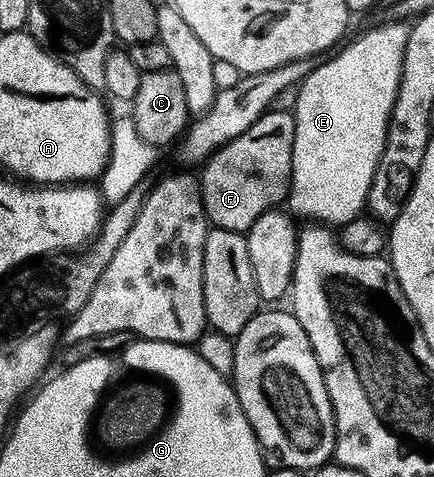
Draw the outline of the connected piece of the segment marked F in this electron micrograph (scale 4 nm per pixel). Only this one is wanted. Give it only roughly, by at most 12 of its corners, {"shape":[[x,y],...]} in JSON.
{"shape":[[269,110],[204,161],[209,225],[289,199],[296,118]]}

